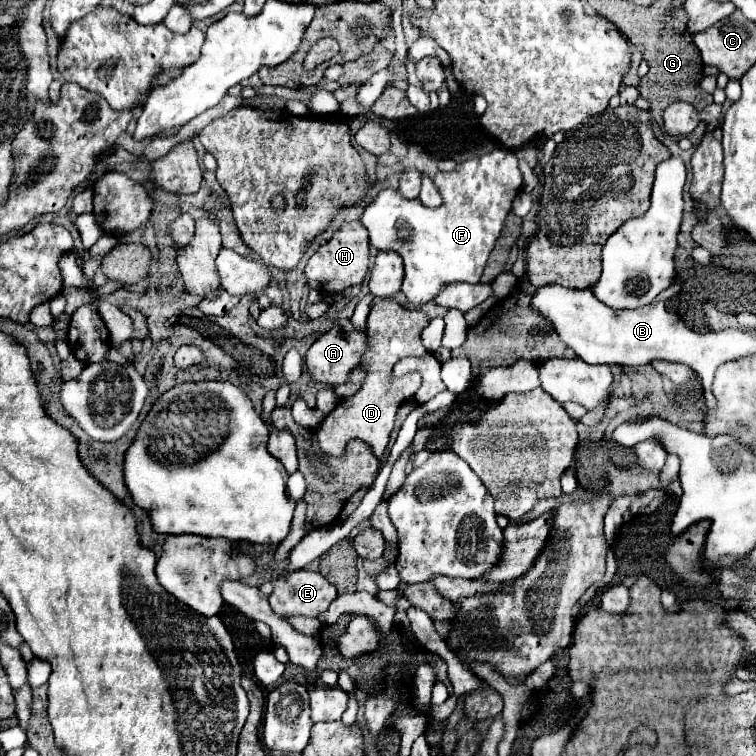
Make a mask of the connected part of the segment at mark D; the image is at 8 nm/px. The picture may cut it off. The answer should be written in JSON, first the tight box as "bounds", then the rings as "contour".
{"bounds":[316,299,430,459],"contour":[[[378,299],[378,303],[370,309],[368,315],[368,351],[362,359],[366,381],[354,397],[348,397],[342,403],[338,403],[338,407],[330,415],[326,415],[322,425],[316,429],[316,437],[324,453],[332,453],[333,456],[340,457],[348,441],[360,439],[372,449],[372,453],[378,459],[384,455],[398,407],[418,391],[418,383],[410,383],[410,387],[408,385],[398,387],[398,381],[390,377],[392,365],[406,355],[428,353],[428,349],[424,349],[420,341],[420,333],[428,323],[430,317],[422,311],[406,309],[396,299]]]}

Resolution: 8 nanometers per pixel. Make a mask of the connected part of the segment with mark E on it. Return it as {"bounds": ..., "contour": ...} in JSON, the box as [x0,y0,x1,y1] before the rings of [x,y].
{"bounds":[266,569,338,617],"contour":[[[270,569],[266,577],[274,583],[270,605],[278,617],[318,617],[338,595],[336,587],[330,581],[326,581],[320,573],[312,573],[306,569],[300,569],[286,579],[282,579],[278,571]]]}

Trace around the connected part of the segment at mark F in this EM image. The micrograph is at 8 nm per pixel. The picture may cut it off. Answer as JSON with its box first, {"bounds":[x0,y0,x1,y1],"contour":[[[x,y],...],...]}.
{"bounds":[360,147,522,305],"contour":[[[496,147],[494,151],[478,159],[458,163],[452,171],[438,171],[433,182],[444,199],[438,209],[428,209],[418,199],[410,201],[398,191],[386,189],[378,193],[378,197],[366,207],[360,219],[362,225],[368,229],[370,243],[378,251],[396,251],[404,259],[406,299],[412,305],[424,305],[428,301],[434,301],[442,287],[450,283],[480,283],[488,255],[494,249],[494,243],[512,209],[512,201],[522,187],[522,173],[518,169],[518,158],[514,151]]]}

